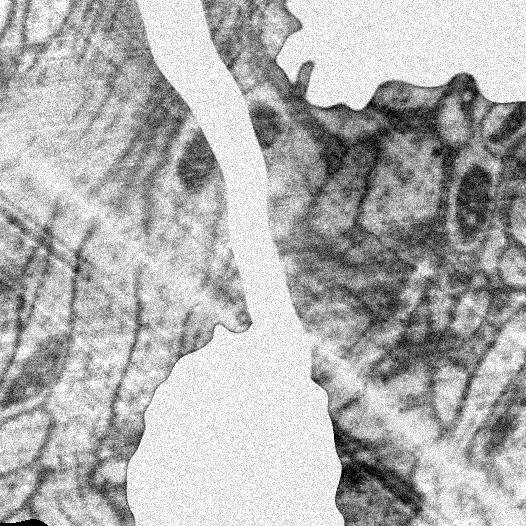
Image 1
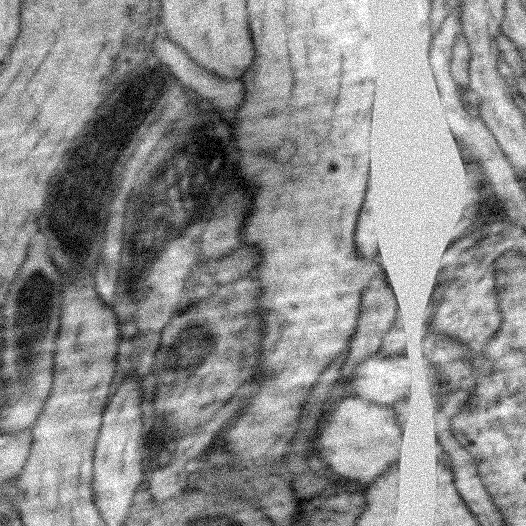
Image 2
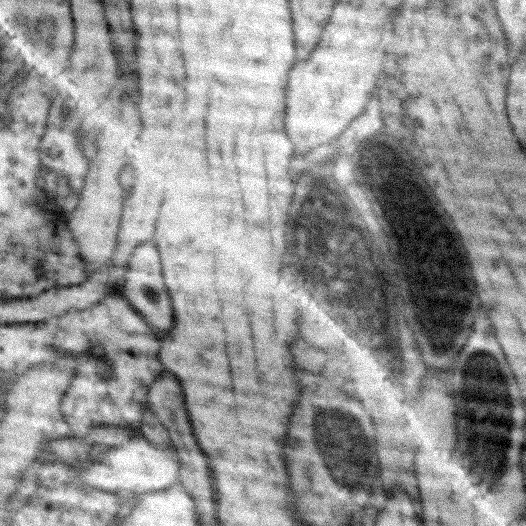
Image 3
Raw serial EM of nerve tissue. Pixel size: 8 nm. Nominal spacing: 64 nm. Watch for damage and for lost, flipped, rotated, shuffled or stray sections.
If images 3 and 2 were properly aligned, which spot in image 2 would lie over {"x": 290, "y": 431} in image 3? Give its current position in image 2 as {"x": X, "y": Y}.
{"x": 243, "y": 343}

